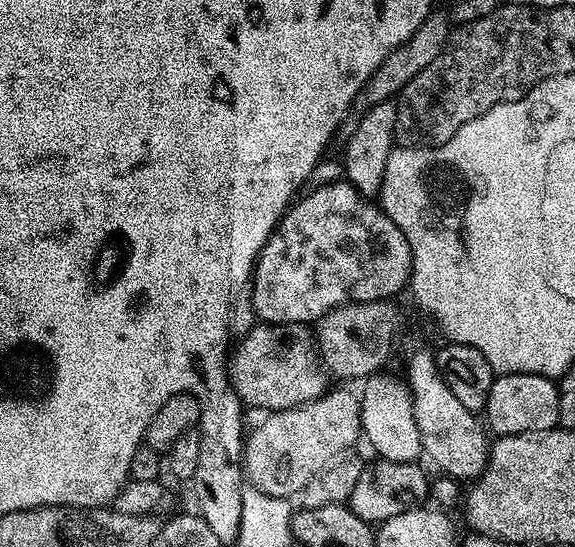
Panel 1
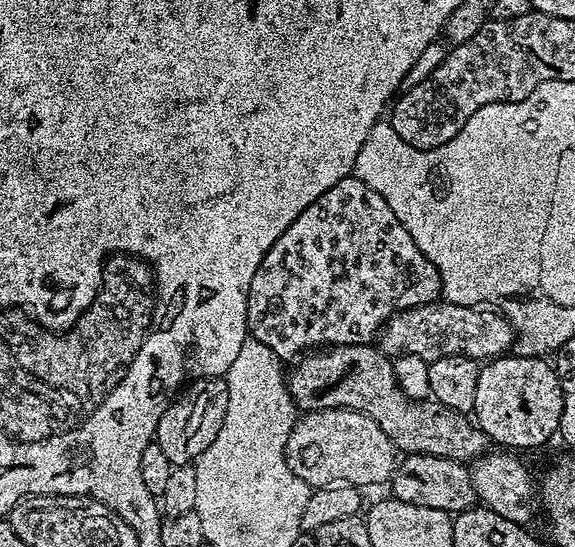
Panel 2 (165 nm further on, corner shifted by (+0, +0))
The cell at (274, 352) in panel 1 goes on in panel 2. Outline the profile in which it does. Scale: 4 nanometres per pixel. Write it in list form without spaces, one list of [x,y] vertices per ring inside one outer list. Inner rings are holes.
[[[372,344],[328,346],[323,350],[316,350],[305,355],[296,366],[297,368],[290,372],[287,377],[288,392],[301,413],[321,412],[327,408],[349,408],[355,412],[361,412],[369,416],[374,422],[378,422],[378,426],[384,431],[386,438],[390,438],[397,453],[409,456],[430,454],[461,462],[471,462],[489,451],[490,441],[488,437],[465,413],[450,410],[450,406],[442,406],[442,402],[431,398],[412,400],[405,395],[396,380],[393,361],[385,356],[379,347]]]

